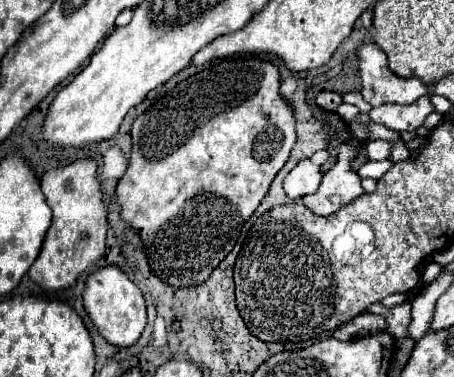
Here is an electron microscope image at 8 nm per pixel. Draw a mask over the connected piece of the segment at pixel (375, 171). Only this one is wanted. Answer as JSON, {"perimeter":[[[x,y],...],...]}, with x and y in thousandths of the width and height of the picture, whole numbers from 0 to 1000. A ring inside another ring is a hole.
{"perimeter":[[[848,422],[848,427],[813,427],[791,448],[795,469],[822,469],[822,475],[839,475],[857,448],[866,443],[866,427]]]}

